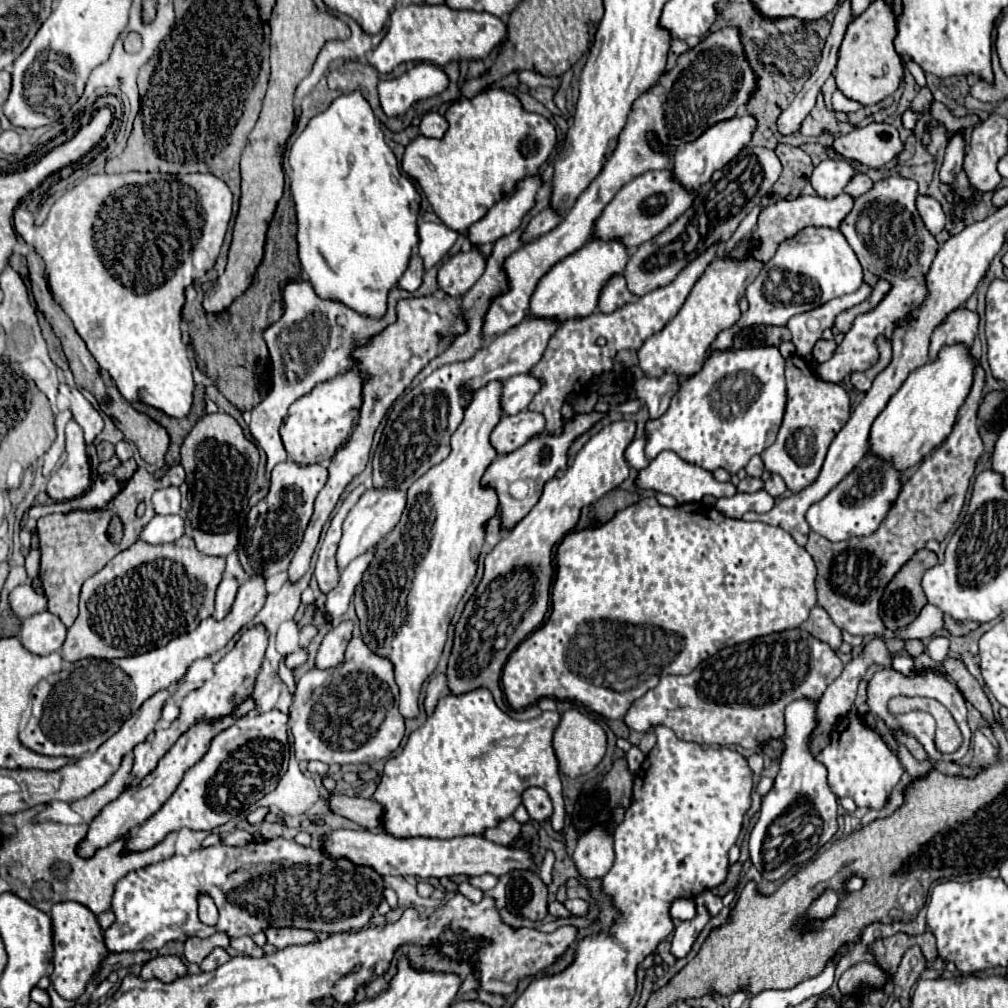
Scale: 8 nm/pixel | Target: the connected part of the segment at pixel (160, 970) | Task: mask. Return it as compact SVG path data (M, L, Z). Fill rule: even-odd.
M156 956L142 966L140 976L144 980L158 978L162 982L174 982L176 978L186 974L186 966L182 970L182 960L178 956Z

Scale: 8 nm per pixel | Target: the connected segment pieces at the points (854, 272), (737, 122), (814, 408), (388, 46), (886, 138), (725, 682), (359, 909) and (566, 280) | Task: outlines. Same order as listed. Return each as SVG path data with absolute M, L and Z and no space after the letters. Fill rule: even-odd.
M806 226L794 238L788 238L778 246L774 258L766 262L756 276L756 280L748 286L746 298L750 308L742 318L734 324L734 328L724 330L712 344L714 348L726 350L732 346L732 338L740 328L752 324L770 324L770 326L786 326L788 320L796 314L808 312L836 296L856 292L862 286L862 266L846 242L846 238L838 230L822 228L822 226Z
M752 114L734 116L734 118L728 118L726 122L718 122L710 126L710 130L702 134L702 138L696 138L694 142L690 142L690 146L682 146L682 150L674 154L674 168L672 168L674 178L688 190L700 188L700 184L708 182L716 170L722 170L730 160L738 156L738 152L744 146L748 146L756 126L758 126L758 120Z
M792 354L786 360L786 384L788 402L784 420L776 442L762 452L762 462L770 474L782 476L790 492L798 492L818 478L834 434L838 434L838 430L842 430L850 418L850 398L840 384L830 384L816 378L806 360L798 354Z
M408 4L396 6L390 14L390 26L386 36L374 48L370 56L370 64L386 74L394 66L406 60L414 62L432 62L436 66L444 66L452 60L462 58L486 58L488 52L500 44L506 36L506 26L500 18L488 12L472 12L472 10L452 10L448 4Z
M872 122L838 136L832 150L850 162L854 160L868 168L882 168L902 152L902 142L892 124Z
M804 628L766 634L756 640L720 650L690 674L664 676L656 688L648 690L630 706L630 710L624 714L624 724L638 732L648 732L654 726L666 726L674 730L680 740L716 746L742 746L754 750L764 742L782 738L782 734L786 734L786 722L782 722L782 718L784 708L790 702L798 698L820 698L822 690L826 690L826 686L840 676L842 668L844 664L838 654Z
M264 840L264 842L250 842L244 846L228 848L228 846L210 846L192 850L188 856L174 854L168 860L158 864L134 870L126 874L116 884L112 910L116 914L114 924L104 930L104 942L110 952L136 952L136 950L160 950L170 940L188 940L192 936L208 938L216 932L226 932L230 938L240 938L244 934L252 936L260 930L270 926L294 926L294 928L308 928L314 932L346 932L346 930L360 930L382 900L384 882L382 876L376 874L372 868L354 866L348 860L330 860L318 848L304 848L292 840ZM200 890L208 890L214 898L220 920L216 926L206 926L198 920L198 904L196 894Z
M588 238L582 248L554 264L550 272L542 276L530 298L530 316L556 318L564 322L568 318L592 314L598 308L598 294L602 292L602 286L606 286L612 276L622 274L626 262L628 248L622 246L622 242L594 242L594 238Z

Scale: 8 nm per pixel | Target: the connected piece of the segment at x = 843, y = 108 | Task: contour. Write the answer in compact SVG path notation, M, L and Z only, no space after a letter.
M836 90L834 96L832 96L832 108L834 108L834 112L848 114L848 112L856 112L860 108L860 104L854 102L854 100L850 100L850 98L846 98L840 90Z

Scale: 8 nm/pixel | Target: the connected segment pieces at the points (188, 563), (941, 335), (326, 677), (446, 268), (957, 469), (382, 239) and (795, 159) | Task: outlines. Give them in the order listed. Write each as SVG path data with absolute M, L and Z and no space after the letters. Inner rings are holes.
M182 536L178 538L176 542L170 542L170 544L148 544L148 542L134 542L130 548L126 548L122 554L114 556L100 572L96 572L94 576L90 576L84 586L82 586L82 592L80 592L80 612L78 612L78 618L76 622L68 628L68 634L66 634L66 640L64 640L64 646L62 646L62 658L64 662L76 662L76 660L82 660L82 658L104 658L104 660L112 660L112 658L126 658L126 656L136 656L136 654L144 654L152 648L158 648L158 646L164 646L168 644L170 640L194 630L202 620L206 620L208 616L212 616L214 612L214 592L222 580L222 572L224 572L224 558L218 558L218 556L206 556L202 552L196 550L194 546L194 540L190 536Z
M960 308L948 316L948 320L938 326L932 334L930 342L930 360L938 358L938 350L942 346L954 346L954 342L962 342L966 348L972 348L974 336L978 330L978 316L966 308Z
M352 638L344 662L330 670L308 670L294 694L296 706L290 710L290 730L294 734L294 752L298 760L320 760L326 764L376 764L388 758L404 736L404 716L398 710L398 686L394 682L394 664L374 654L362 638Z
M478 248L458 252L438 268L438 288L454 298L464 296L484 272L484 256Z
M982 366L974 368L974 386L970 388L970 394L964 402L964 406L958 412L954 430L950 436L942 442L938 450L934 450L930 456L926 456L916 470L916 474L904 484L898 500L888 510L886 518L878 526L878 530L870 536L862 538L850 538L844 542L832 544L830 540L822 538L816 532L810 532L806 550L812 554L818 578L816 578L816 590L818 590L818 606L822 606L834 624L840 630L846 630L854 636L882 636L882 638L932 638L938 630L944 628L944 614L938 610L938 606L928 604L918 614L916 622L912 622L904 630L896 632L882 632L884 624L878 618L878 604L880 596L886 588L886 584L894 578L894 574L906 564L918 548L924 548L924 544L932 538L942 542L946 534L952 530L968 492L970 478L974 474L974 466L978 456L982 454L984 446L978 436L978 406L982 402L982 388L984 388L984 370Z
M358 90L340 94L324 112L310 118L290 148L290 166L290 190L298 216L298 256L306 278L318 296L344 302L360 314L382 316L386 312L388 290L398 284L412 248L418 244L416 220L420 194L414 182L398 170L398 160L386 144L384 132L366 98Z
M778 144L774 152L778 154L784 170L778 182L772 186L772 192L762 198L762 206L770 206L780 198L800 196L802 188L806 186L806 180L812 174L812 160L804 150L790 144Z

